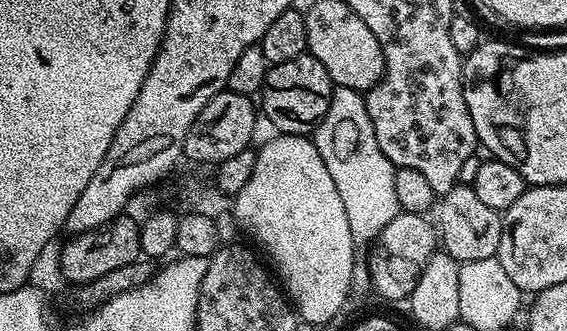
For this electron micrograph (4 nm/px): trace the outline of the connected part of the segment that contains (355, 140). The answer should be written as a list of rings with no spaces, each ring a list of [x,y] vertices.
[[[335,87],[329,109],[315,128],[313,138],[325,169],[329,169],[329,177],[333,177],[333,185],[337,185],[337,193],[341,193],[341,201],[345,201],[345,217],[349,217],[356,244],[370,244],[401,212],[393,185],[396,166],[377,145],[364,92]]]

